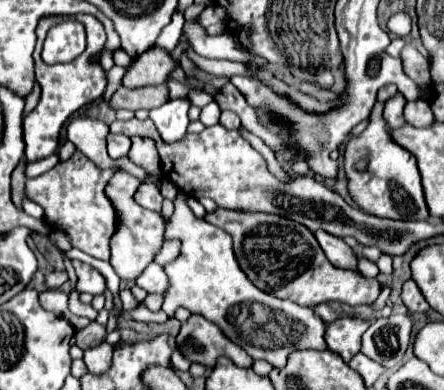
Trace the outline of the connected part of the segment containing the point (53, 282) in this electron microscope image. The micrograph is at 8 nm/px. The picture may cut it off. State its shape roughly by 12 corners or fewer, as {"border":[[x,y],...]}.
{"border":[[65,272],[45,276],[45,288],[61,288],[67,282]]}

